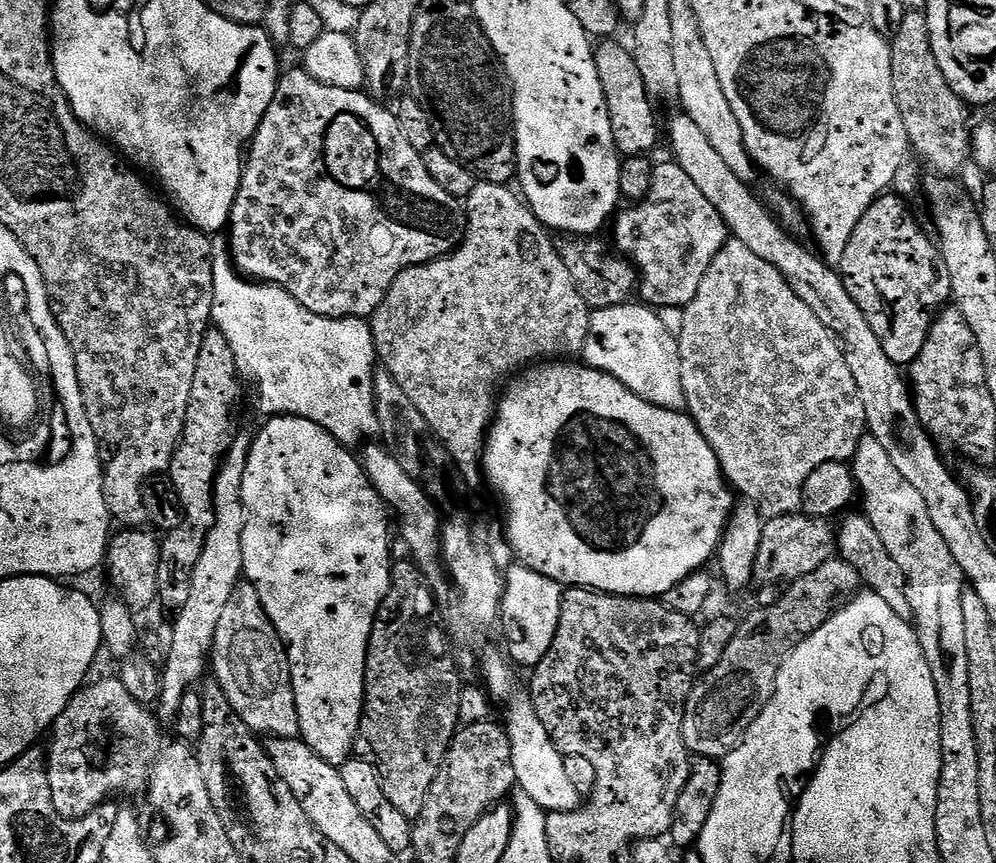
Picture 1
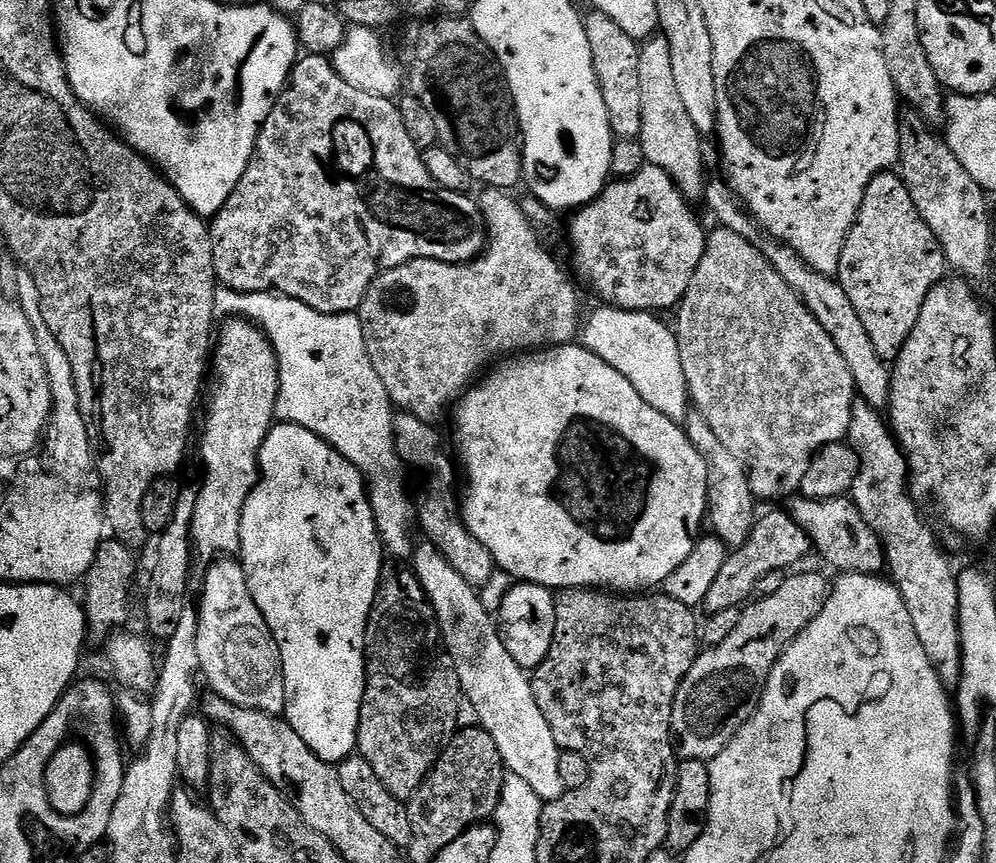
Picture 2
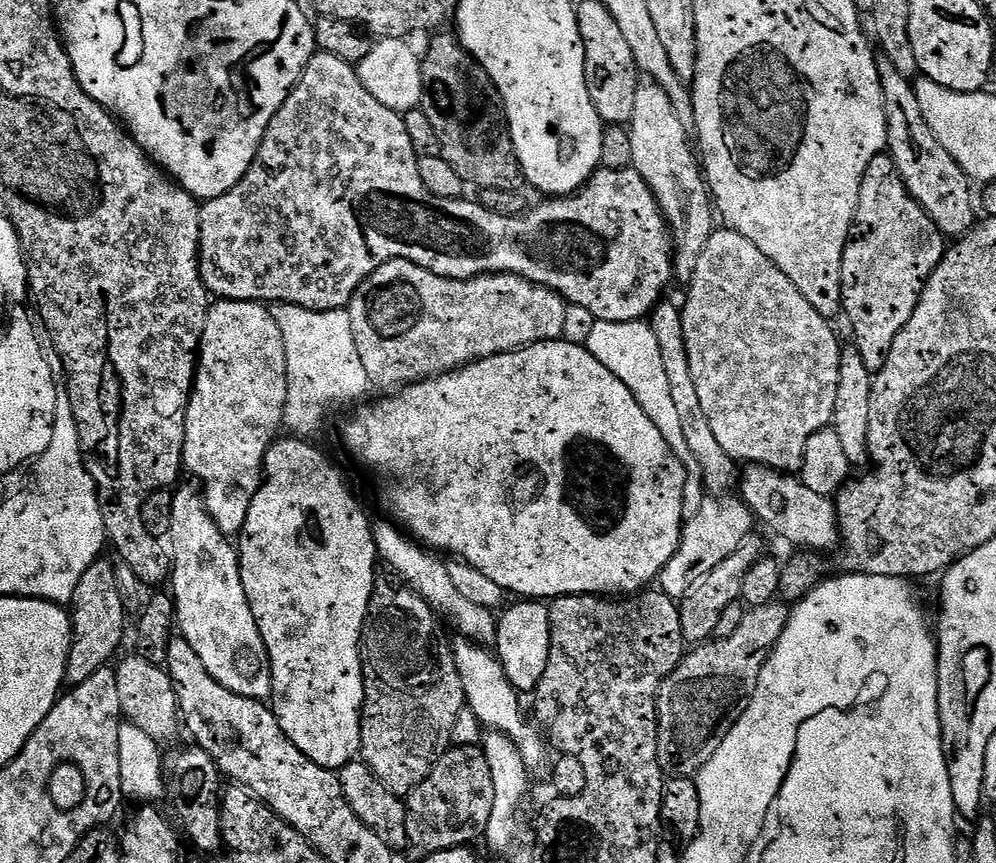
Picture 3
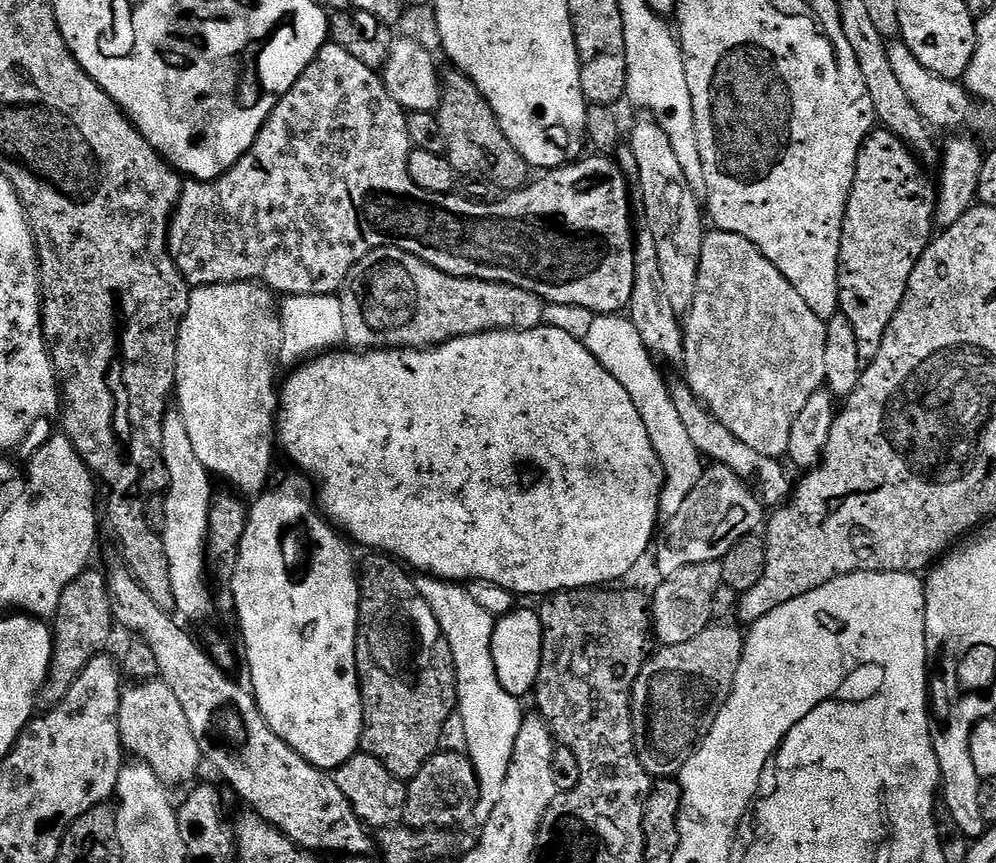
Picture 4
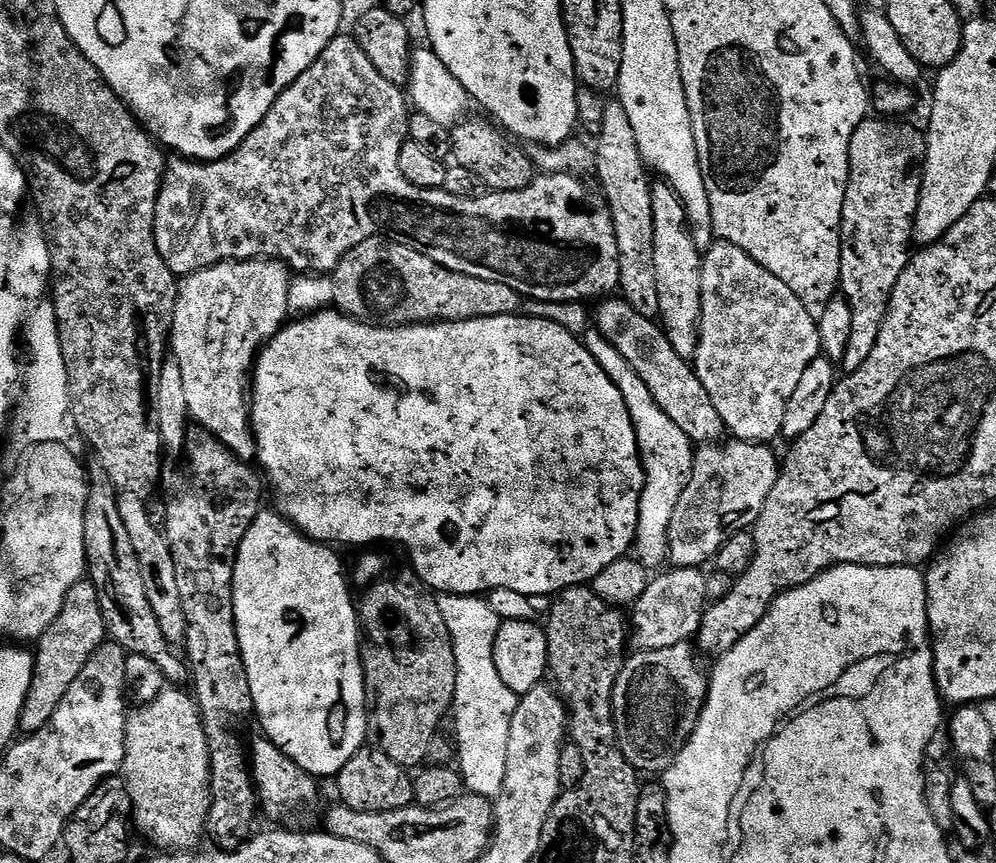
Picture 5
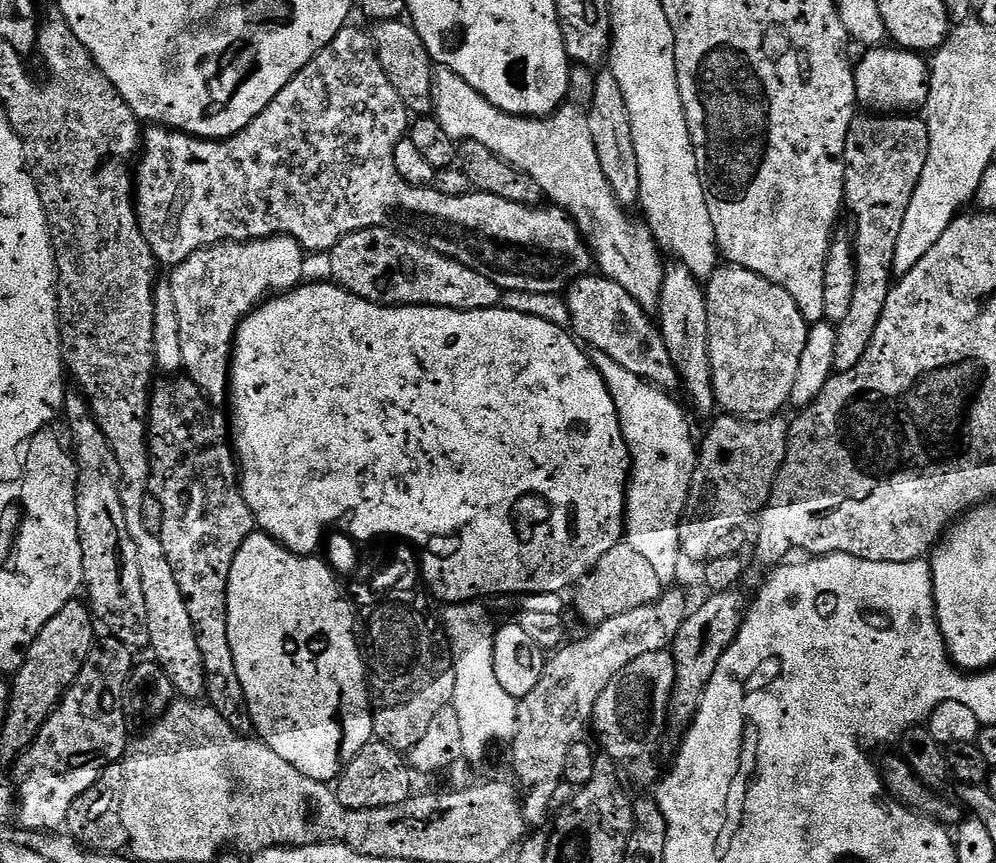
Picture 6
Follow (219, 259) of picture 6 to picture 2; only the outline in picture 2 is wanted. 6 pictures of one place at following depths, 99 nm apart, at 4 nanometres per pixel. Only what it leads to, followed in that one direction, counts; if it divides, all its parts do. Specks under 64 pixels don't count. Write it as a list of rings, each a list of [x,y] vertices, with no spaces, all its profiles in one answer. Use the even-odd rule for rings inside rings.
[[[228,318],[223,321],[224,325],[219,325],[218,335],[214,340],[214,351],[210,356],[210,368],[214,373],[216,371],[216,385],[212,388],[212,397],[208,400],[208,417],[204,420],[204,438],[200,442],[200,456],[204,459],[204,485],[200,488],[200,493],[196,496],[196,505],[190,511],[190,527],[192,530],[192,547],[195,555],[200,556],[207,562],[215,561],[217,558],[232,558],[240,550],[240,527],[242,526],[242,510],[246,506],[246,498],[254,490],[256,481],[260,479],[260,451],[266,442],[268,432],[276,420],[276,403],[278,402],[278,390],[280,389],[280,371],[278,370],[278,358],[272,348],[271,342],[260,327],[253,324],[250,320],[243,318]]]

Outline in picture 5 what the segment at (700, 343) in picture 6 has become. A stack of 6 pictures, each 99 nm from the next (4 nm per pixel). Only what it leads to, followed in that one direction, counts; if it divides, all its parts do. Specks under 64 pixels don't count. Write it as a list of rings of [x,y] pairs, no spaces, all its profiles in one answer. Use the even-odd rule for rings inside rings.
[[[656,182],[652,185],[652,209],[654,210],[654,278],[658,282],[658,306],[660,307],[659,323],[662,325],[666,338],[670,338],[670,346],[678,350],[678,354],[683,360],[691,361],[696,355],[696,347],[700,341],[700,315],[702,314],[702,254],[696,248],[696,243],[692,237],[692,229],[688,226],[688,215],[684,209],[684,204],[678,198],[678,194],[670,185],[663,182]]]

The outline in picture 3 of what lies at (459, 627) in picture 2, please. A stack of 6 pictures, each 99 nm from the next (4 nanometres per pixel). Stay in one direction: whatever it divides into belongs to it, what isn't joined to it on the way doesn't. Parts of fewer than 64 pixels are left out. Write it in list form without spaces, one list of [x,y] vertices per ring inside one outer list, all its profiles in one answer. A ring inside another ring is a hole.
[[[467,638],[457,639],[453,643],[452,652],[456,655],[463,699],[481,725],[489,724],[487,726],[489,729],[505,732],[518,746],[529,769],[536,770],[536,767],[544,760],[545,737],[531,719],[528,721],[524,717],[524,712],[520,709],[521,693],[509,682],[508,675],[500,664],[499,656],[495,651],[488,649],[487,652],[484,648],[487,647],[483,643]]]

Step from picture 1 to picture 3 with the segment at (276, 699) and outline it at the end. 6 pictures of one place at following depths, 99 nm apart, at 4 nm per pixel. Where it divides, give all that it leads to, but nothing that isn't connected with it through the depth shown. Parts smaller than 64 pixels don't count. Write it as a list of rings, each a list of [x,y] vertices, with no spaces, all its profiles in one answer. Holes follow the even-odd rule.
[[[183,484],[172,493],[174,518],[170,533],[170,595],[179,633],[194,646],[198,658],[218,683],[243,696],[271,701],[270,658],[242,586],[237,545],[218,530],[204,505],[201,489]]]

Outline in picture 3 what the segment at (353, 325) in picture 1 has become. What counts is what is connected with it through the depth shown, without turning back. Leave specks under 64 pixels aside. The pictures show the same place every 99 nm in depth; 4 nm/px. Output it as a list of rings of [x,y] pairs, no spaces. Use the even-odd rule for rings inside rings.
[[[280,302],[275,305],[274,315],[284,335],[288,367],[284,422],[287,431],[292,431],[289,433],[308,438],[323,426],[328,400],[365,399],[363,396],[370,387],[366,366],[358,358],[358,342],[354,342],[350,314],[343,307],[328,306],[321,310]],[[376,522],[372,525],[372,537],[374,538],[377,557],[383,563],[385,560],[397,572],[393,573],[409,588],[415,588],[429,604],[439,609],[445,617],[448,615],[452,619],[453,626],[460,631],[463,637],[477,642],[495,641],[498,620],[493,609],[470,602],[465,595],[460,594],[458,588],[454,586],[453,579],[450,578],[447,563],[444,560],[440,561],[436,557],[439,555],[435,551],[414,542],[413,537],[407,531],[401,530],[395,523],[392,524]]]

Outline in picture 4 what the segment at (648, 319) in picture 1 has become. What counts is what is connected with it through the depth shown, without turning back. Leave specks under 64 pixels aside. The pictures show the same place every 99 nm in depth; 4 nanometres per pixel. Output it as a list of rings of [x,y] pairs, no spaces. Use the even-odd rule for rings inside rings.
[[[600,314],[589,320],[592,321],[588,324],[588,333],[582,336],[582,343],[610,375],[618,378],[618,382],[622,382],[662,462],[664,490],[660,495],[660,519],[666,522],[674,518],[674,514],[678,514],[682,502],[686,502],[694,486],[698,486],[700,476],[706,467],[705,461],[694,446],[694,442],[690,442],[690,434],[682,422],[682,414],[678,414],[678,406],[672,401],[669,381],[664,381],[663,374],[656,369],[657,361],[642,342],[642,334],[638,334],[631,319],[624,314]]]

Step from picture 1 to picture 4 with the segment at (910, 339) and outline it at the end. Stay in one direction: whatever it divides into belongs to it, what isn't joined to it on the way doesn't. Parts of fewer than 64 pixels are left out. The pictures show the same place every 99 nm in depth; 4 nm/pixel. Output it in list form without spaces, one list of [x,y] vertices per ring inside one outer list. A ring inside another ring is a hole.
[[[887,130],[872,131],[865,138],[856,159],[854,182],[848,195],[840,243],[840,312],[850,318],[854,326],[854,334],[858,338],[858,358],[864,366],[878,358],[878,350],[882,350],[882,338],[904,301],[910,274],[914,274],[918,258],[922,258],[934,239],[932,228],[936,224],[937,189],[933,181],[932,184],[928,181],[923,170],[916,153],[895,133]]]

